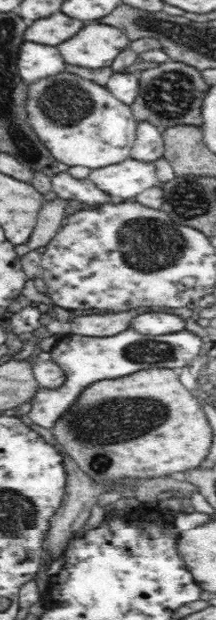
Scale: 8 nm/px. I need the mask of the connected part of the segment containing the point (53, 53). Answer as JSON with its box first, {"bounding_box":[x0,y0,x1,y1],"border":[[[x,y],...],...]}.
{"bounding_box":[16,42,66,83],"border":[[[23,42],[16,62],[18,72],[26,83],[46,78],[54,73],[58,74],[66,68],[66,62],[62,60],[60,52],[54,46],[46,44],[42,46],[32,42]]]}

